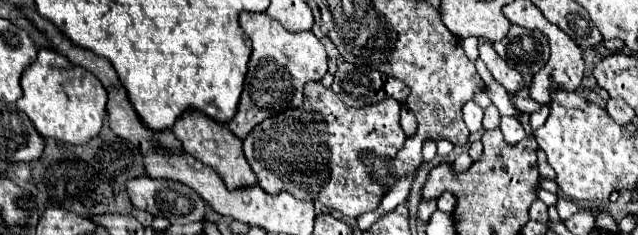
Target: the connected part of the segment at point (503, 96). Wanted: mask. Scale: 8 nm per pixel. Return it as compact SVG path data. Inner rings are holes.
M492 81L486 87L486 93L492 99L492 103L496 105L496 109L500 111L500 115L512 115L512 117L520 117L522 115L518 109L514 109L514 105L510 103L510 97L508 97L506 89L498 81Z

